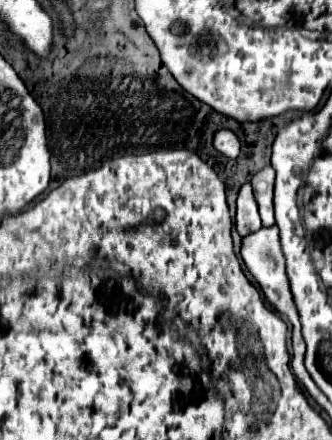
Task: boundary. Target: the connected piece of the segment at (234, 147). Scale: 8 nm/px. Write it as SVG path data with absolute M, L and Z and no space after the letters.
M218 130L214 136L214 146L218 152L222 152L228 158L238 158L242 148L238 136L232 130Z

